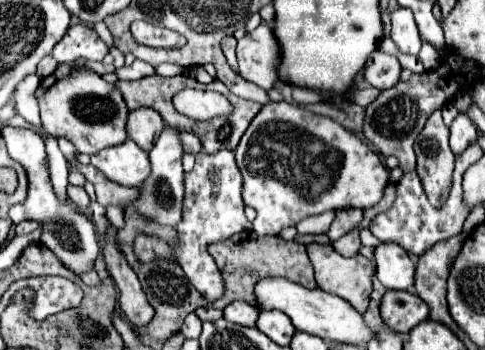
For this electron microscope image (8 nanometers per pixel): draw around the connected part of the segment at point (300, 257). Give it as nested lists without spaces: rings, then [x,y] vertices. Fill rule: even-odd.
[[[242,232],[224,242],[210,244],[208,252],[217,266],[220,266],[222,277],[226,282],[222,300],[211,304],[216,309],[223,310],[234,300],[248,300],[248,304],[254,304],[254,308],[258,308],[254,286],[258,284],[258,280],[262,280],[262,276],[282,276],[282,278],[294,280],[296,284],[302,284],[304,288],[318,286],[314,280],[314,268],[306,254],[306,246],[294,240],[282,240],[280,236],[258,236],[256,240],[250,236],[250,232]]]

